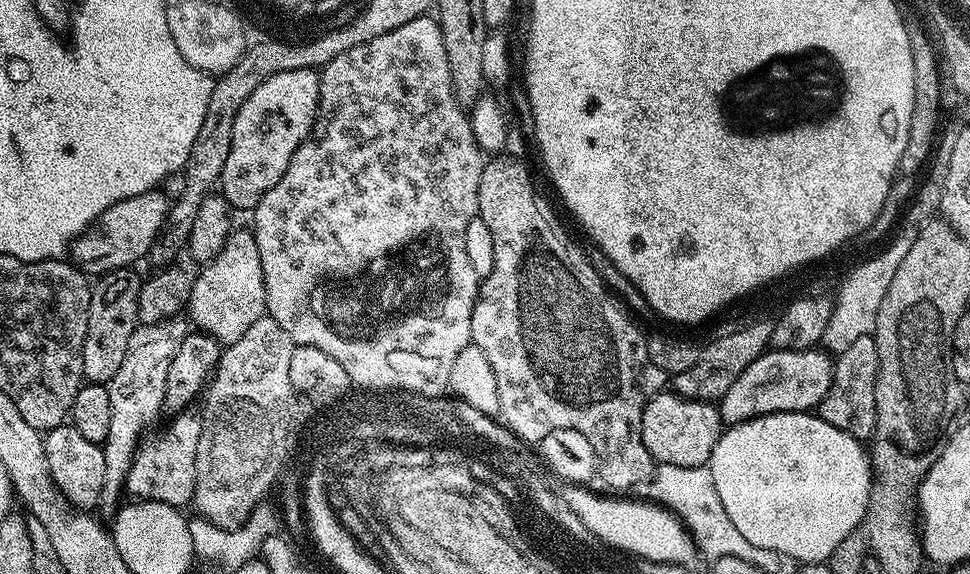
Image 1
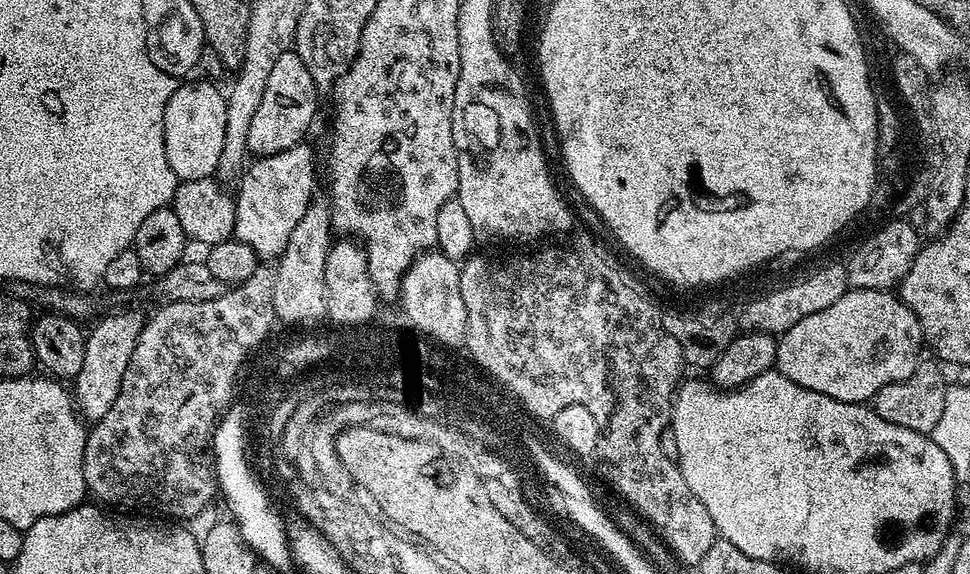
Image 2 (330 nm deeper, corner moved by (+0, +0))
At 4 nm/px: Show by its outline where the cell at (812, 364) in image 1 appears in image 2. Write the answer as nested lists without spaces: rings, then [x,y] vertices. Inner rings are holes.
[[[852,288],[844,292],[842,298],[838,298],[838,302],[834,302],[832,306],[826,306],[826,310],[818,310],[818,314],[810,314],[810,318],[802,318],[802,322],[794,322],[794,326],[790,326],[785,332],[779,333],[776,340],[774,368],[775,371],[781,372],[785,380],[794,382],[806,390],[814,390],[821,398],[846,402],[847,404],[863,405],[865,402],[875,398],[878,390],[882,390],[882,386],[890,386],[894,382],[902,382],[906,378],[910,378],[910,374],[916,372],[916,366],[922,360],[922,356],[920,356],[920,344],[922,348],[920,324],[917,323],[916,317],[901,303],[897,295],[894,295],[891,291],[878,288]]]

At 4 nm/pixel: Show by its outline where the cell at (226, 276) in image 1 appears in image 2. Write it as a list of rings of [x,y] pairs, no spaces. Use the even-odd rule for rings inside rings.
[[[301,142],[290,146],[290,150],[281,150],[278,154],[253,159],[245,167],[244,175],[238,181],[240,190],[239,192],[237,190],[234,196],[236,201],[234,236],[235,239],[244,242],[246,246],[250,246],[250,250],[254,250],[254,254],[261,261],[272,262],[282,255],[290,242],[290,234],[294,234],[294,226],[298,226],[298,222],[302,222],[308,205],[313,203],[312,191],[316,188],[316,156],[307,143]]]

